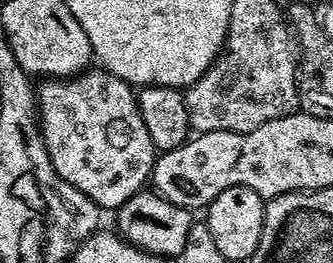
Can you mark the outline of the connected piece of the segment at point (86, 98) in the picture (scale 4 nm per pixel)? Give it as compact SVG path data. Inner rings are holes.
M97 70L86 71L79 79L50 79L47 83L38 83L36 114L56 173L60 173L68 185L80 189L80 193L87 195L99 209L117 209L128 201L128 197L147 186L154 170L156 148L152 137L148 137L144 117L140 115L135 88L111 71Z

